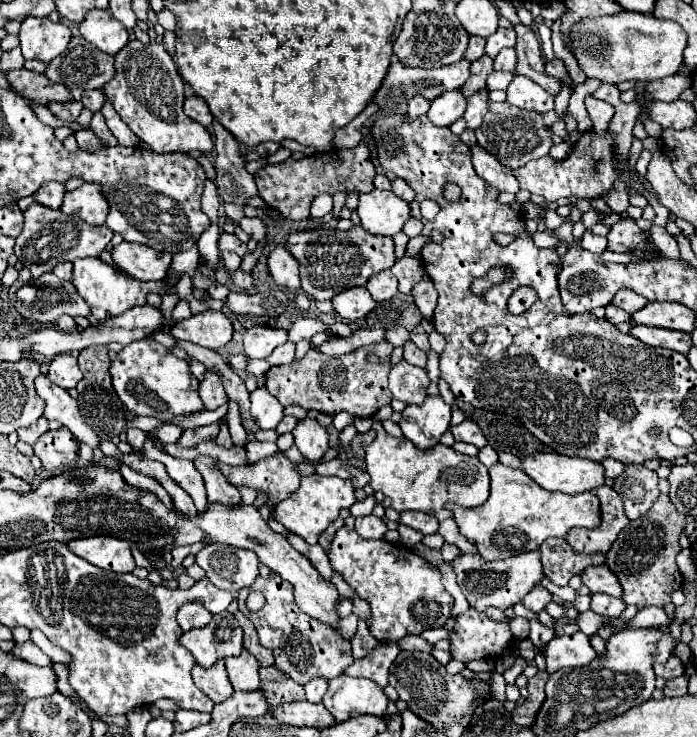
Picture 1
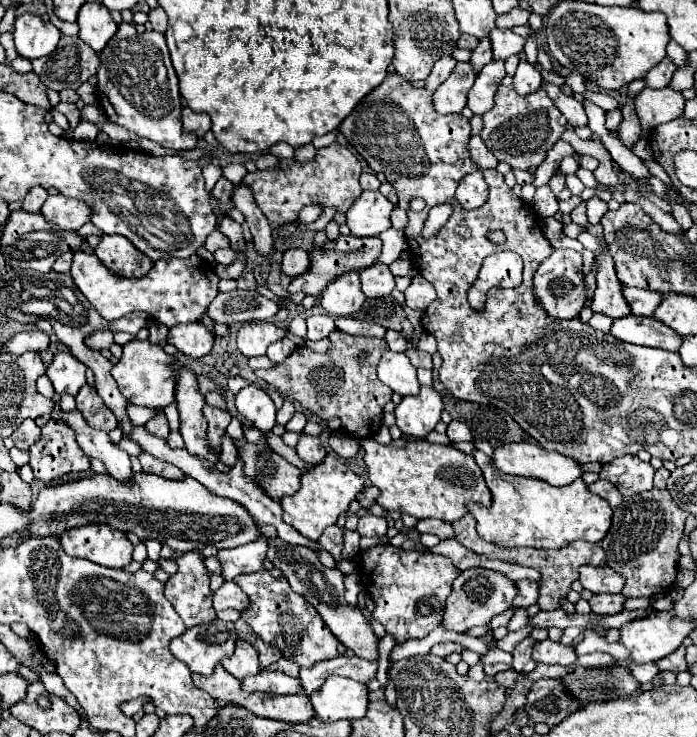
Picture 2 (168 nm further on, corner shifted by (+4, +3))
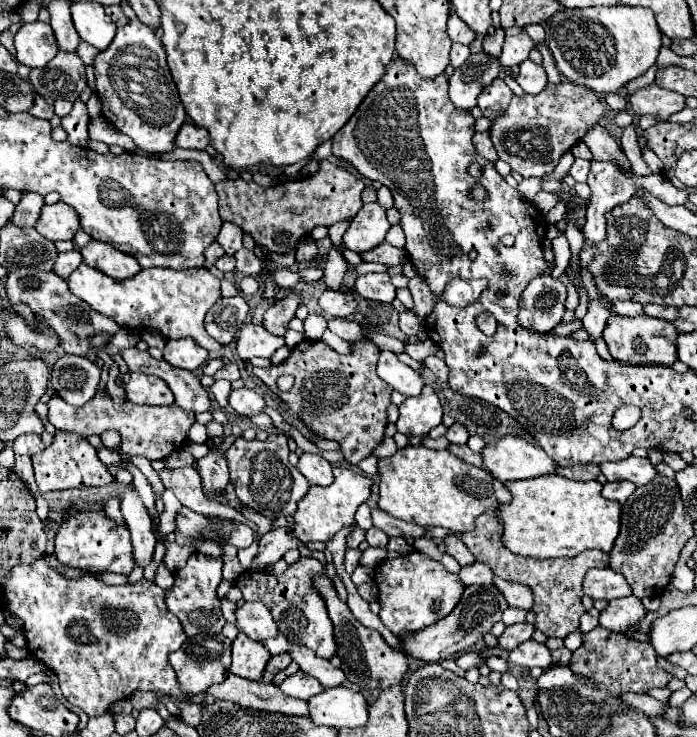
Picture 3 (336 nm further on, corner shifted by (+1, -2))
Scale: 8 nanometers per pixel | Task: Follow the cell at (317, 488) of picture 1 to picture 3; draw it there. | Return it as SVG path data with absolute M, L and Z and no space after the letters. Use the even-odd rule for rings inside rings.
M336 465L334 467L334 483L330 487L310 487L306 497L298 503L298 511L294 513L294 535L302 543L316 543L322 541L326 543L332 539L342 527L350 527L354 523L354 511L360 503L364 503L370 497L370 487L372 479L346 467L346 465Z

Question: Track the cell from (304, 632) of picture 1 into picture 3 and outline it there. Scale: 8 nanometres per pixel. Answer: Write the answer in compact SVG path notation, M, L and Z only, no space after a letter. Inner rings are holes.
M300 557L282 575L272 575L270 571L244 571L236 579L236 585L240 587L244 601L262 601L272 611L280 631L292 643L302 643L308 649L312 649L318 657L330 659L336 653L334 627L328 619L324 597L312 587L316 573L324 573L324 565L318 559Z

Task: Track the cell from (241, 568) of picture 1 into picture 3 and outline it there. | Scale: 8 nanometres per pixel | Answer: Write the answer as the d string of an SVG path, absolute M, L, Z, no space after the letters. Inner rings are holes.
M290 527L272 529L266 535L262 535L260 545L258 545L258 555L252 563L252 569L262 571L262 569L274 565L276 561L280 561L286 551L298 549L298 547L300 547L300 541L294 537Z

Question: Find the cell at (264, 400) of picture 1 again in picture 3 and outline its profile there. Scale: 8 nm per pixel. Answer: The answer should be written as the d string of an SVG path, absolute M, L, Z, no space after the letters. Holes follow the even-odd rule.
M242 387L242 389L232 389L230 391L228 405L234 411L238 411L240 415L254 415L254 413L260 413L264 409L264 399L258 393Z

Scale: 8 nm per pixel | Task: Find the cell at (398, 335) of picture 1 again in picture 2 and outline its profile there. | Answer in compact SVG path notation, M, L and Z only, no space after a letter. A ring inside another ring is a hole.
M335 318L335 326L337 330L345 332L345 334L355 334L355 336L385 336L385 328L379 324L369 324L357 318Z

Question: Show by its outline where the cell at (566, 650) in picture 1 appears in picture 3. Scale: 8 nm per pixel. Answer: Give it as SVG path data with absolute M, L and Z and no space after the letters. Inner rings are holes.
M528 639L528 643L520 643L510 655L508 661L518 665L518 667L550 667L552 665L552 657L550 657L550 649L542 643L536 643L534 639Z

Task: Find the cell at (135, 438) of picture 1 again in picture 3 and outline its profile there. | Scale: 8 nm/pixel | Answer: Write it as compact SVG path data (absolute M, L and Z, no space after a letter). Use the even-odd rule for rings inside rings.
M182 467L182 469L164 469L160 473L160 479L164 483L166 489L174 491L174 495L180 499L180 503L188 509L192 509L194 513L200 515L216 515L216 517L226 517L226 519L236 519L241 523L248 525L255 535L257 526L250 520L242 517L236 509L228 507L228 505L218 505L218 503L210 503L204 499L202 495L202 487L200 487L200 475L196 469L192 467Z

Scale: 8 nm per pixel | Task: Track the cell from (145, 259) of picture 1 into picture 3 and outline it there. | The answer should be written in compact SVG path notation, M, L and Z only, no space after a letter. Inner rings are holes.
M90 241L88 245L80 247L80 253L84 257L84 263L114 277L114 279L126 279L140 273L140 267L132 255L124 255L118 249L112 249L108 243Z

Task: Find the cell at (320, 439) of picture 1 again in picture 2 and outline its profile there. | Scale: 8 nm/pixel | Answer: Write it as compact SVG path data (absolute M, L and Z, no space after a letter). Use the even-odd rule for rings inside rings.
M299 434L299 442L295 446L297 454L301 460L309 462L309 464L319 464L325 458L325 448L321 444L321 440L317 436L307 436L307 434Z

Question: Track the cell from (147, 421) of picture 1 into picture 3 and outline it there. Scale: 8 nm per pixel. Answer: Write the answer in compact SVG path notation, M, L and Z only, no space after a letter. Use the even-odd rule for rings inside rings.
M100 389L94 399L90 399L84 407L72 407L60 395L52 395L48 401L48 421L58 431L78 433L82 437L100 435L104 431L118 431L122 435L122 453L126 455L144 455L146 459L166 459L172 451L178 451L186 443L188 429L194 425L194 413L184 411L176 405L166 407L138 407L129 401L114 403L108 389Z

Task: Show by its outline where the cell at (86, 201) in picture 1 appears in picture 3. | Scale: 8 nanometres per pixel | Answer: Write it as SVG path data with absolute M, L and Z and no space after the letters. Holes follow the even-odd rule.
M58 201L54 205L44 205L42 215L36 223L36 231L50 241L70 241L80 227L80 219L72 207Z

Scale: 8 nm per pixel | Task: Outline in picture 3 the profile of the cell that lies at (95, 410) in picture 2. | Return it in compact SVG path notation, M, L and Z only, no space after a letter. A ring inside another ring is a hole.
M104 431L100 435L100 439L106 449L110 449L112 453L118 453L118 447L120 447L120 433L118 431Z

